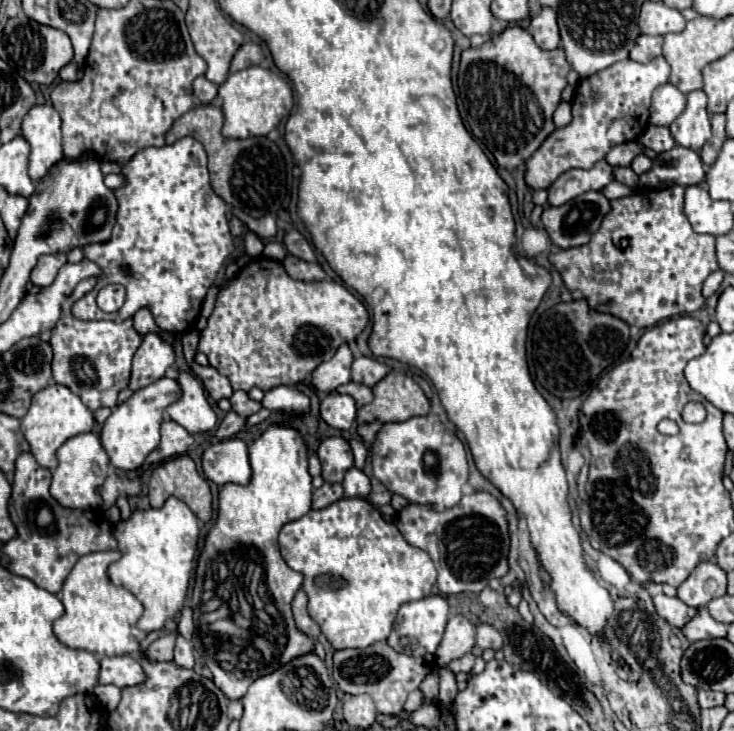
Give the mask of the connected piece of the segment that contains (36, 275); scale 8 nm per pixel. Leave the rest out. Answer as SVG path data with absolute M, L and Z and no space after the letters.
M50 254L38 258L36 268L30 274L30 280L34 286L50 286L54 282L58 270L66 264L66 254Z

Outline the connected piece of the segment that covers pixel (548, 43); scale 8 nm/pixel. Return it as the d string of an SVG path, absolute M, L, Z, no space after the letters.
M542 8L542 12L530 20L528 32L538 42L538 46L542 46L546 50L554 50L560 46L556 12L552 8Z

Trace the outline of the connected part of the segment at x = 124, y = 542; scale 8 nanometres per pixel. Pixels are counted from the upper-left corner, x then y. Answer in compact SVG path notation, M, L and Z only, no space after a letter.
M168 498L160 508L134 510L128 520L120 520L114 526L114 538L122 556L108 566L108 578L112 584L122 584L142 602L144 614L138 620L140 630L152 632L162 628L184 606L198 534L198 518L178 498Z

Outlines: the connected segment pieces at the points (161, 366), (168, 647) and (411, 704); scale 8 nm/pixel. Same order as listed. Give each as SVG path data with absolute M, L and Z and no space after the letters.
M148 332L134 354L130 390L140 390L164 378L166 370L174 364L174 358L174 346L166 342L160 334Z
M174 632L166 634L166 636L158 638L158 640L154 640L144 650L144 656L148 660L154 660L154 662L172 662L172 650L174 650Z
M414 690L414 692L408 694L408 698L406 698L406 702L404 702L404 710L406 710L406 712L412 712L412 710L416 710L416 708L422 706L422 704L424 704L424 694L422 694L420 690Z

